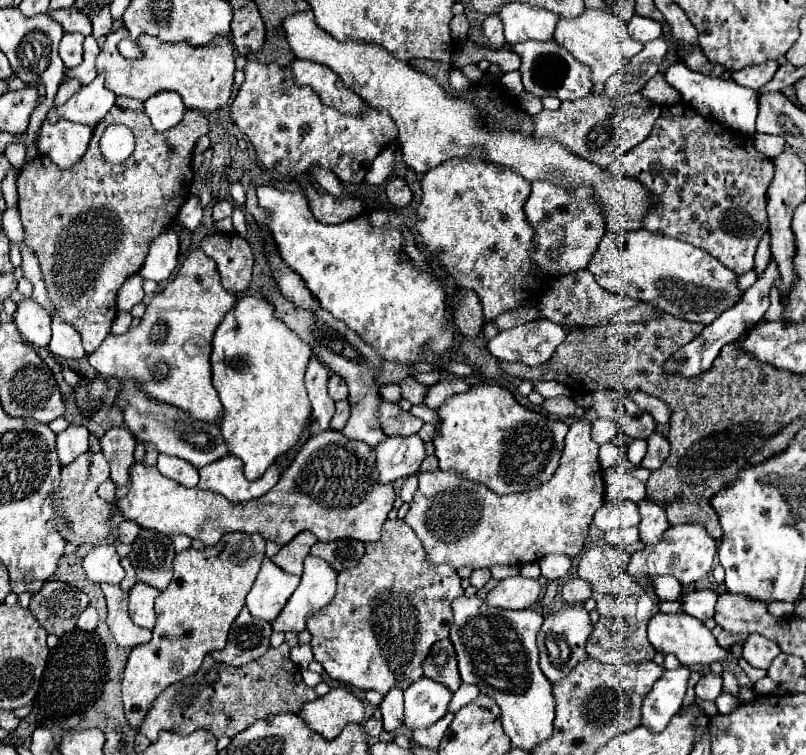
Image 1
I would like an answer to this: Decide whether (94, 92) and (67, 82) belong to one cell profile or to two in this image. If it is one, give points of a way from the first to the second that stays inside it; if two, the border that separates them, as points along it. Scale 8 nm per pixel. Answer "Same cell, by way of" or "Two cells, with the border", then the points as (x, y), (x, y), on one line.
Two cells, with the border (53, 106), (65, 105), (65, 102), (68, 101), (68, 99), (71, 99), (79, 91), (79, 88), (82, 88), (83, 86)

